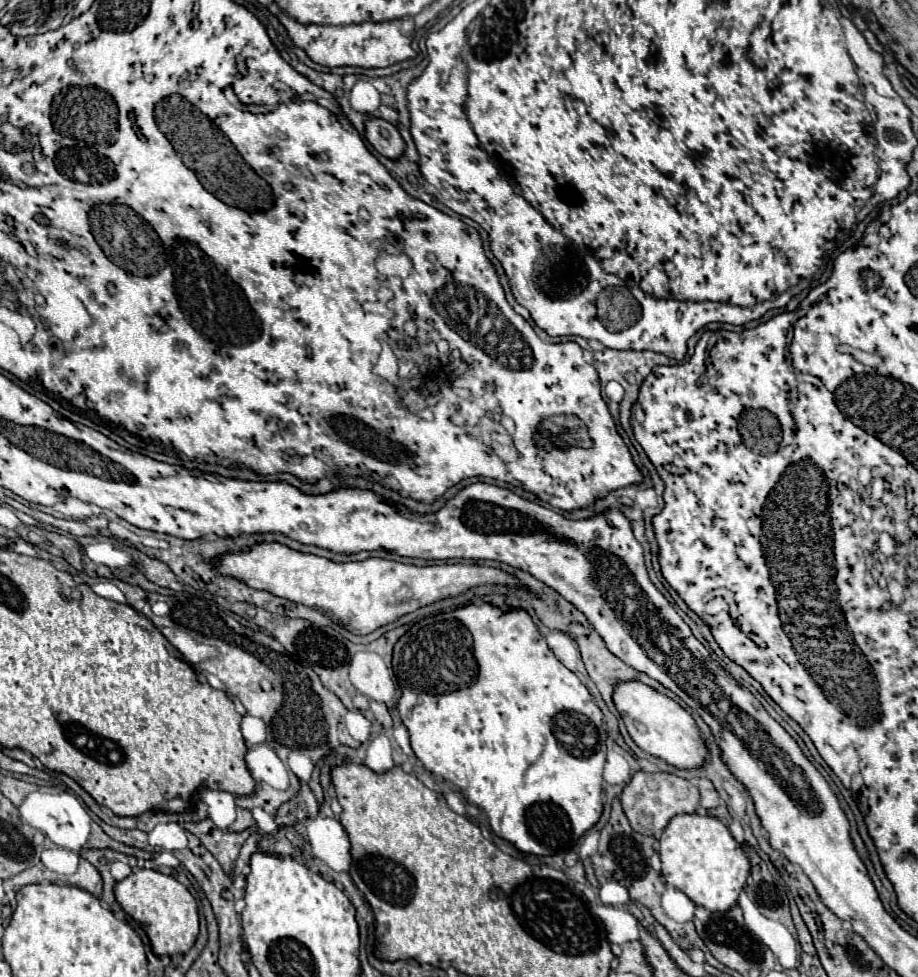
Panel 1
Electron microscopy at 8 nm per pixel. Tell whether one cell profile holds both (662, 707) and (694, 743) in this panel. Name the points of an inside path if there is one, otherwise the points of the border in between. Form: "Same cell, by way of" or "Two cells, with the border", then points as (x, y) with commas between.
Same cell, by way of (668, 735)

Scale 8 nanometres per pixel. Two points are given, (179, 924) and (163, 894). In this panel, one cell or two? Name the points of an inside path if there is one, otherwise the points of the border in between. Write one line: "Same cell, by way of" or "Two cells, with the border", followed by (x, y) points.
Same cell, by way of (181, 925), (175, 908)

